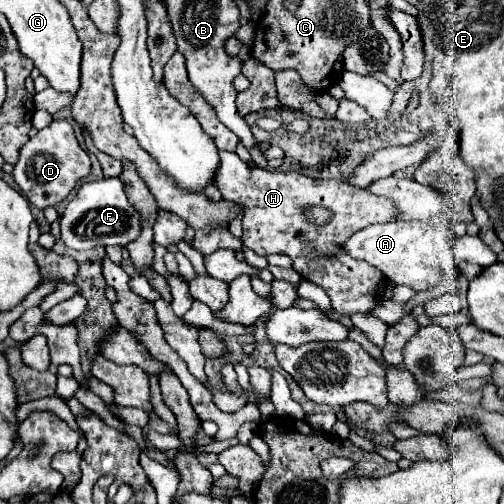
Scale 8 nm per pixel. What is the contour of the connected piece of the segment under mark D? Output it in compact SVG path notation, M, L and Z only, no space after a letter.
M52 120L50 126L42 128L36 136L32 136L20 148L20 158L12 170L16 186L26 196L26 200L38 210L62 202L88 174L90 156L86 154L86 150L82 150L82 146L76 140L74 128L66 120Z

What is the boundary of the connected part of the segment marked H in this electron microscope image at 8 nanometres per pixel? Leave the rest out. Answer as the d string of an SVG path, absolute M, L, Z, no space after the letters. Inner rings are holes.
M220 150L220 168L216 172L216 186L222 192L222 198L244 208L240 240L246 248L252 248L260 256L288 254L292 258L292 268L304 280L324 288L332 300L332 308L340 316L372 312L372 308L376 308L380 302L376 300L376 288L380 288L380 280L386 278L378 268L348 256L348 252L344 252L344 240L370 224L392 222L398 216L392 200L342 180L320 180L298 172L276 172L264 168L250 170L238 154L224 150ZM306 204L330 208L334 212L332 220L326 226L308 224L302 216L302 206Z

